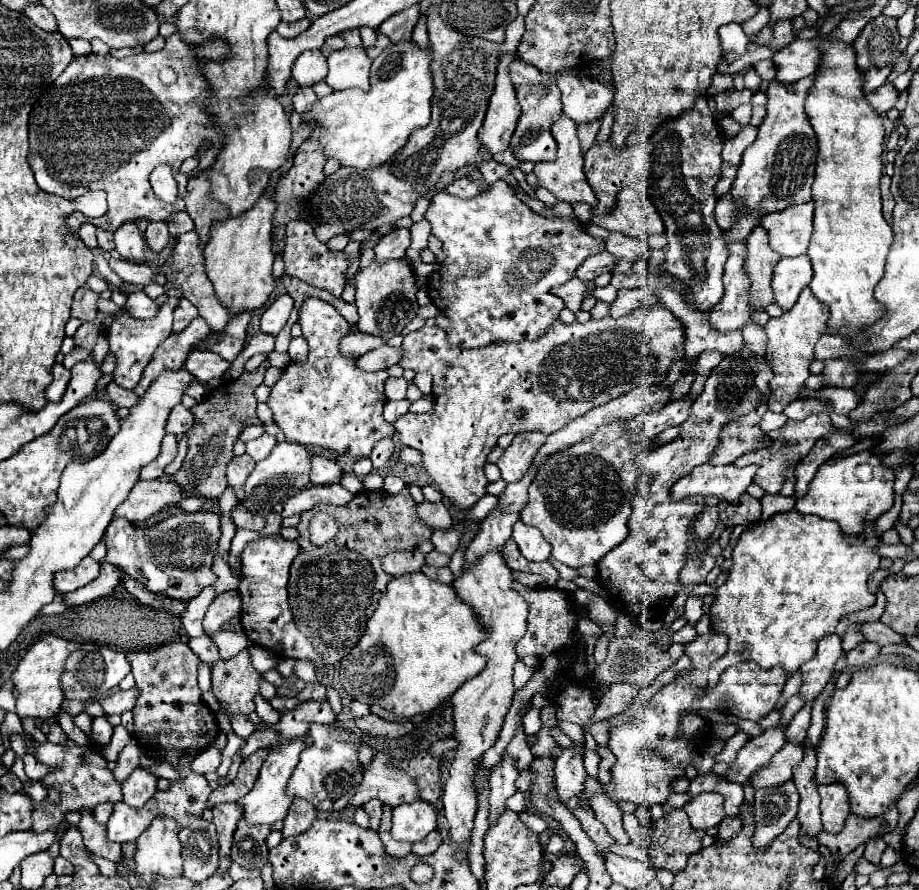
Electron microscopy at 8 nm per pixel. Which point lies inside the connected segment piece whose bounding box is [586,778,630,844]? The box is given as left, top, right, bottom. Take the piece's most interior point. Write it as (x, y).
(605, 810)

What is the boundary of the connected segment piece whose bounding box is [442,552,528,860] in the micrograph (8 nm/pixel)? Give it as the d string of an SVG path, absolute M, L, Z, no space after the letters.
M490 552L482 556L476 566L464 570L462 576L454 582L454 590L458 598L464 604L470 604L470 608L474 608L474 614L478 616L478 624L488 634L488 640L478 646L478 652L488 656L486 670L474 676L472 680L464 682L450 698L454 708L454 738L458 742L458 748L454 750L454 760L450 764L450 776L444 786L442 800L444 800L446 820L450 824L450 840L460 844L460 852L456 854L460 860L466 858L466 850L470 846L472 822L478 810L474 776L480 768L484 752L496 744L516 692L512 682L512 670L518 660L514 646L526 632L528 606L524 598L510 588L510 584L512 584L512 574L506 562L502 560L500 552Z

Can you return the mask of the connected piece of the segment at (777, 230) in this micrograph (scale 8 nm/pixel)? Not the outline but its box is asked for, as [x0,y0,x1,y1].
[760,202,814,258]

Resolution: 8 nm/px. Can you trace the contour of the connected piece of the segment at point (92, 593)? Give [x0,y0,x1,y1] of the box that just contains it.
[62,562,122,606]

